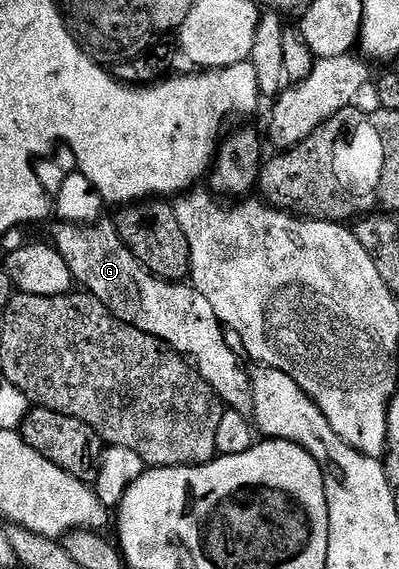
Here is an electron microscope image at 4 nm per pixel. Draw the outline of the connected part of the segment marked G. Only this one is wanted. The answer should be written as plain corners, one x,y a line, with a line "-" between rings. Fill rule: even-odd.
99,221
91,226
74,225
72,223
56,222
53,229
51,244
54,249
63,255
67,267
71,271
74,282
84,292
91,294
111,315
115,315
123,323
143,331
147,335
155,335
164,345
180,353
188,359
197,374
221,397
221,404
239,411
247,418
253,416
253,382
250,370
245,370
237,362
238,350
232,349
229,345
229,337
223,328
221,321
215,315
215,310
198,289
194,289
189,283
174,283
172,281
161,281
154,273
148,273
131,255
131,251
123,243
123,239
117,233
117,226
114,222

